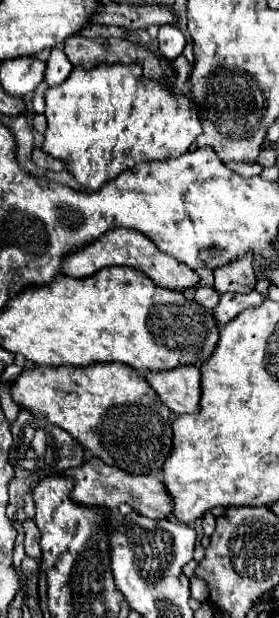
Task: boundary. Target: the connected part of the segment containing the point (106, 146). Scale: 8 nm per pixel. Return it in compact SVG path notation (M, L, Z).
M98 64L98 68L74 66L68 80L48 88L48 130L42 150L68 164L68 172L90 192L98 192L120 172L138 162L178 158L202 134L194 100L176 94L172 84L142 80L140 64Z

